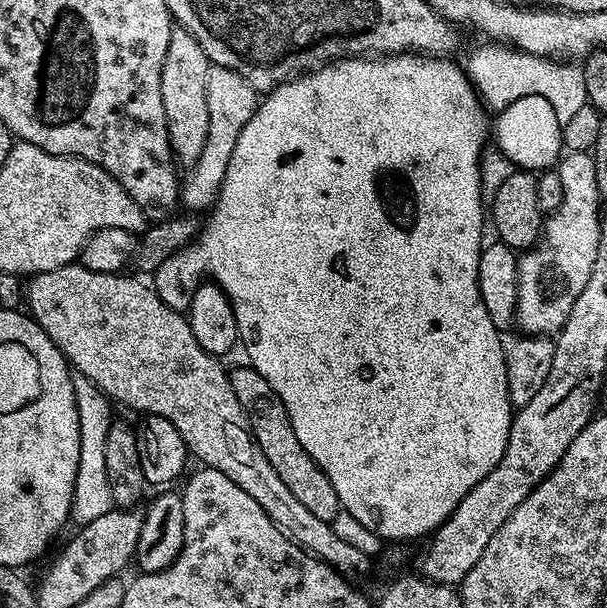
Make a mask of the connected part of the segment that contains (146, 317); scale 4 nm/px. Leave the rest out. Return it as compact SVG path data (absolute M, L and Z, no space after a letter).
M74 261L65 267L51 269L47 273L38 273L32 276L24 288L23 299L27 305L29 302L29 308L27 308L28 314L45 330L47 337L51 337L51 341L55 341L55 345L63 352L65 360L69 362L70 368L73 371L86 375L100 391L109 396L114 404L122 403L123 406L130 407L133 411L145 411L144 414L146 416L158 415L167 421L171 421L171 425L175 425L175 429L179 429L179 433L183 437L186 447L189 449L190 456L194 460L198 459L201 462L198 464L210 467L227 477L231 477L231 481L235 481L235 485L239 485L239 489L243 489L243 493L250 495L258 503L259 509L263 509L263 513L267 513L267 517L271 517L271 521L276 527L280 527L303 550L317 556L321 562L328 563L329 566L335 568L339 574L346 577L354 577L353 575L357 575L360 571L368 569L369 563L371 563L370 556L359 553L359 549L355 549L355 545L347 545L347 541L339 541L339 536L335 533L332 522L328 519L315 517L315 513L311 513L311 509L307 509L307 505L303 505L303 501L299 501L299 497L295 497L295 493L291 493L291 489L287 489L287 485L283 485L283 477L279 477L279 473L275 473L271 461L267 461L263 449L259 449L252 431L249 430L249 418L245 415L243 405L239 405L239 397L235 397L235 389L231 389L229 371L227 367L221 364L224 362L218 356L207 353L207 349L203 349L203 345L199 345L199 341L195 341L195 333L191 333L191 325L188 318L182 312L168 307L157 296L156 291L153 290L148 282L140 283L139 280L132 279L129 273L118 273L116 275L112 275L111 273L95 273L91 269L82 267L80 262Z

